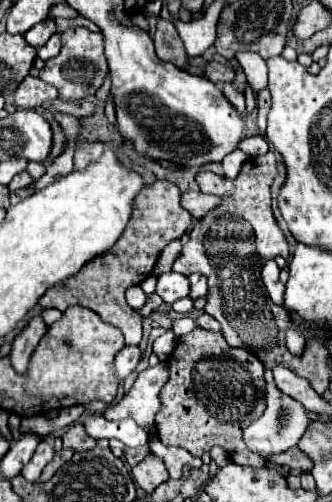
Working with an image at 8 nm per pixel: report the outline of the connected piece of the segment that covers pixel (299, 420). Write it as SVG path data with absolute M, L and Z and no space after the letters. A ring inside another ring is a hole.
M266 372L266 410L264 410L264 414L256 422L252 422L244 430L244 442L246 442L246 446L252 452L258 452L264 458L270 456L270 454L280 454L280 452L296 446L298 440L302 438L302 434L306 432L308 424L310 424L308 410L298 400L294 400L288 394L282 394L280 388L278 386L274 388L274 386L276 386L276 382L270 378L270 372ZM270 396L272 396L272 400L270 400Z

